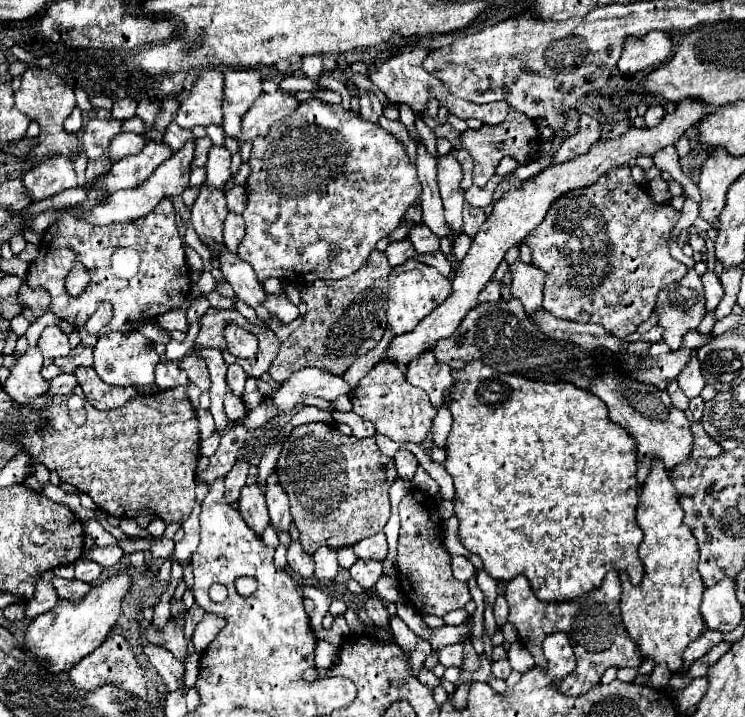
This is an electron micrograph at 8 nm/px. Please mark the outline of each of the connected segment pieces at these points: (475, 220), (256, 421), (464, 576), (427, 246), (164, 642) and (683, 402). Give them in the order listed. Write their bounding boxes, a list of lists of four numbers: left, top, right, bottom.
[[463,204,487,236],[234,404,277,430],[451,556,475,582],[409,224,439,254],[145,620,187,660],[667,380,689,410]]

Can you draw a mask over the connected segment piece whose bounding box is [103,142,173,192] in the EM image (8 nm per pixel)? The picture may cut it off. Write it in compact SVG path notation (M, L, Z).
M147 142L145 148L135 156L125 156L113 164L111 172L103 178L107 192L117 192L119 188L135 188L151 176L151 170L167 160L173 152L157 142Z

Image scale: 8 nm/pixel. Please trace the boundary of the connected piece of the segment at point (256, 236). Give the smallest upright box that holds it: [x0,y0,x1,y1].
[239,98,421,286]

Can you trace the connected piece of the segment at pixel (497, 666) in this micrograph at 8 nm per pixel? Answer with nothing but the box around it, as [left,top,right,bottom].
[491,658,511,680]

